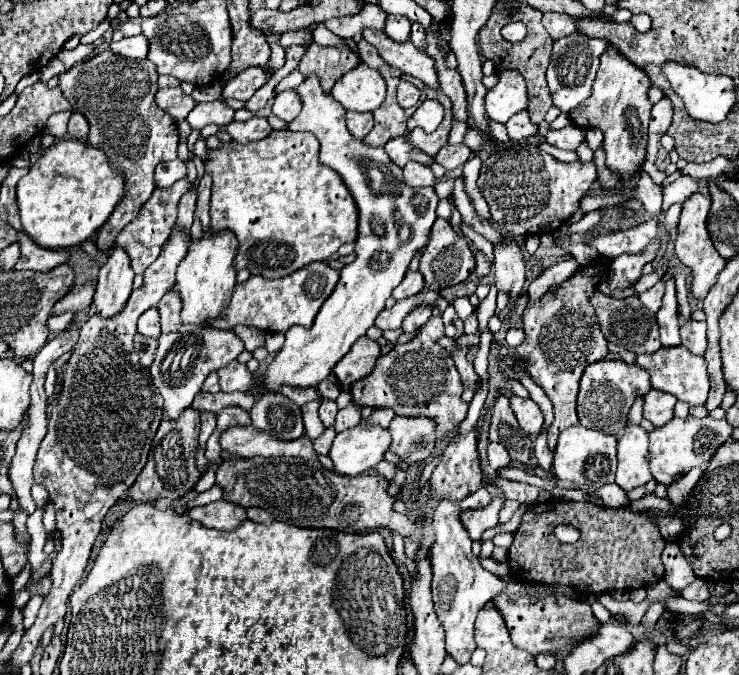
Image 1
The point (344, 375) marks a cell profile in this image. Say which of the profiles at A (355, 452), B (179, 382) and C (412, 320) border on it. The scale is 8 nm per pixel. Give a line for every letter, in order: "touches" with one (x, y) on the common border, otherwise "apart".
A: apart
B: apart
C: apart

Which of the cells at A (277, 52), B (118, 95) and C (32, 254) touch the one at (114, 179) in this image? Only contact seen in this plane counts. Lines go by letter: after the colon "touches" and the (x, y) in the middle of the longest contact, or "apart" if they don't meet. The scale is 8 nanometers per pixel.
A: apart
B: touches (117, 172)
C: touches (46, 247)

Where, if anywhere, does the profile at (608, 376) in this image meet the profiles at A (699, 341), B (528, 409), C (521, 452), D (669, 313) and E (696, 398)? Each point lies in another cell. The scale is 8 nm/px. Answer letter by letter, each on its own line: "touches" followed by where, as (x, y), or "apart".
A: apart
B: apart
C: apart
D: apart
E: touches (646, 371)

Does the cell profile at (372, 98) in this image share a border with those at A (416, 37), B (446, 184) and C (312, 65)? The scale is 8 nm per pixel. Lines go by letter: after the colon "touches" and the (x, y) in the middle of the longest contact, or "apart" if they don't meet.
A: apart
B: apart
C: touches (343, 75)

